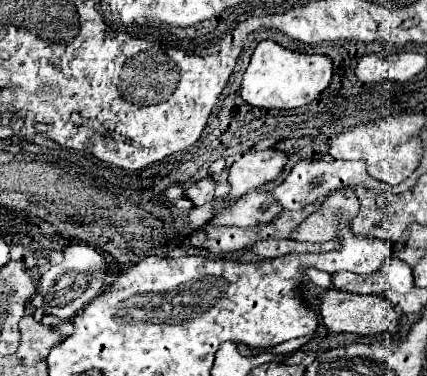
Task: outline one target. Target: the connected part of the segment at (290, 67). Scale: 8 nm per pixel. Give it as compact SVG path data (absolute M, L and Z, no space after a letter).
M261 41L251 55L239 93L253 107L295 109L321 95L321 91L331 83L331 67L333 65L327 55L303 55L283 49L275 41Z

